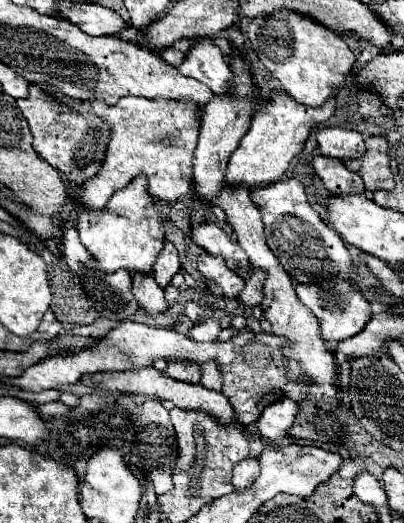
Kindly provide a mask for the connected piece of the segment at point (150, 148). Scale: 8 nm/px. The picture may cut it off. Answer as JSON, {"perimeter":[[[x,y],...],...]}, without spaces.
{"perimeter":[[[125,96],[115,106],[109,106],[107,102],[91,100],[91,108],[111,130],[111,140],[107,144],[107,154],[103,158],[103,164],[101,164],[101,170],[97,172],[97,176],[85,180],[83,184],[71,184],[71,188],[79,190],[79,194],[73,192],[67,198],[67,204],[63,206],[63,212],[59,216],[53,216],[53,222],[57,226],[65,224],[71,218],[71,212],[101,210],[115,190],[125,188],[133,178],[137,178],[141,174],[147,176],[147,192],[155,200],[175,202],[179,198],[185,198],[185,196],[193,194],[191,192],[191,162],[193,162],[193,150],[197,146],[197,134],[199,134],[199,116],[197,116],[197,110],[193,108],[193,104],[175,102],[175,100],[149,100],[149,98]]]}

